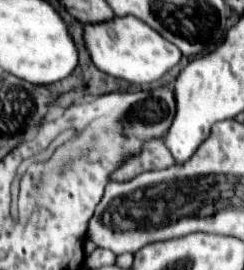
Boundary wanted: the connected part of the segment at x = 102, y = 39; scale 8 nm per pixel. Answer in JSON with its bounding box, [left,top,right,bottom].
[83,17,181,85]

